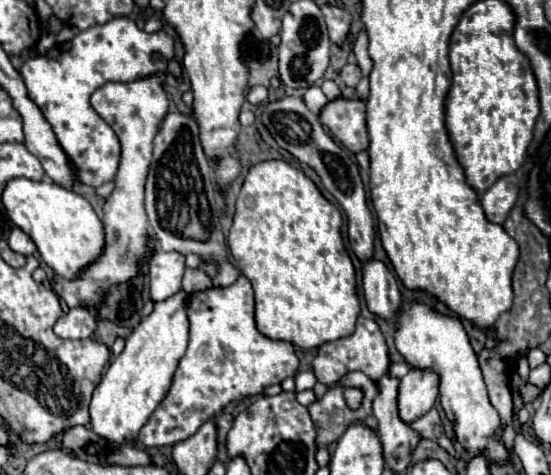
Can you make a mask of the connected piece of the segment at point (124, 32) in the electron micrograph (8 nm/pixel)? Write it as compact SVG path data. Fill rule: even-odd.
M114 17L112 21L108 21L104 25L94 25L86 31L80 31L72 41L54 45L46 55L28 57L22 63L20 73L24 77L28 93L30 93L32 101L42 109L46 121L52 125L52 129L56 133L58 143L72 159L72 165L78 169L78 181L82 181L84 185L90 185L90 187L100 187L106 181L112 181L116 177L118 159L120 159L118 139L116 139L112 127L90 105L90 95L108 81L130 82L138 77L146 77L159 71L166 73L167 64L172 57L174 57L174 39L164 29L156 31L156 33L146 33L144 29L138 29L132 19ZM154 53L160 55L161 61L152 59Z

